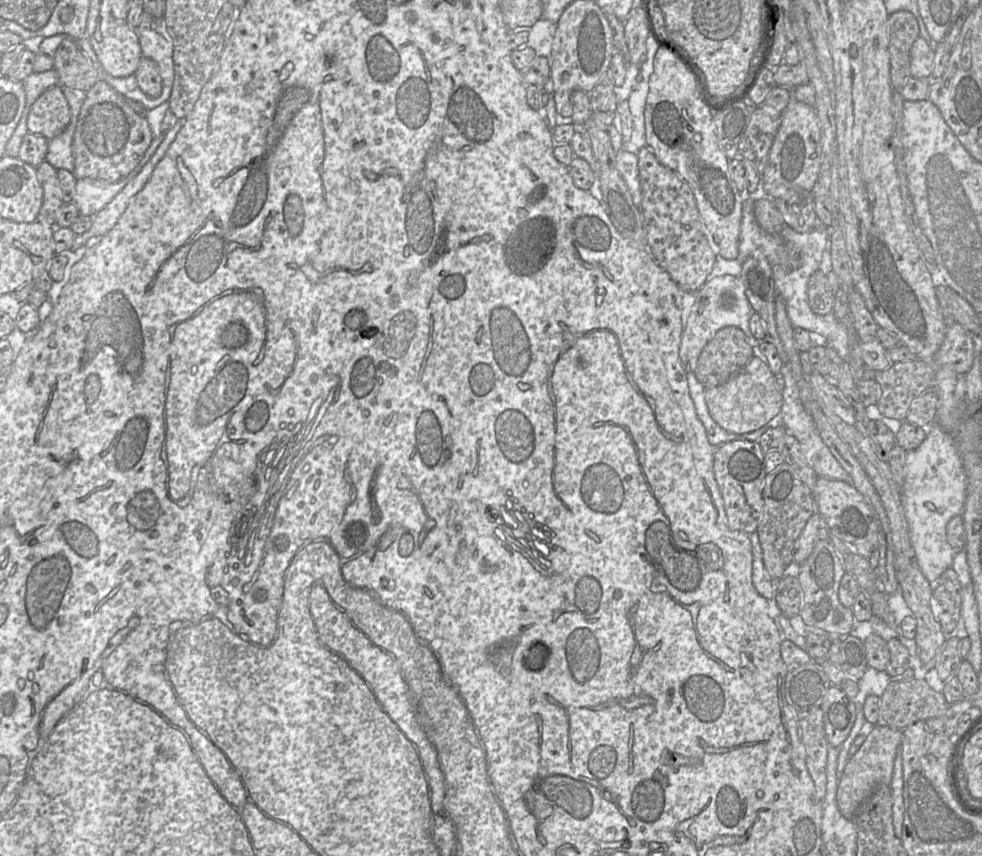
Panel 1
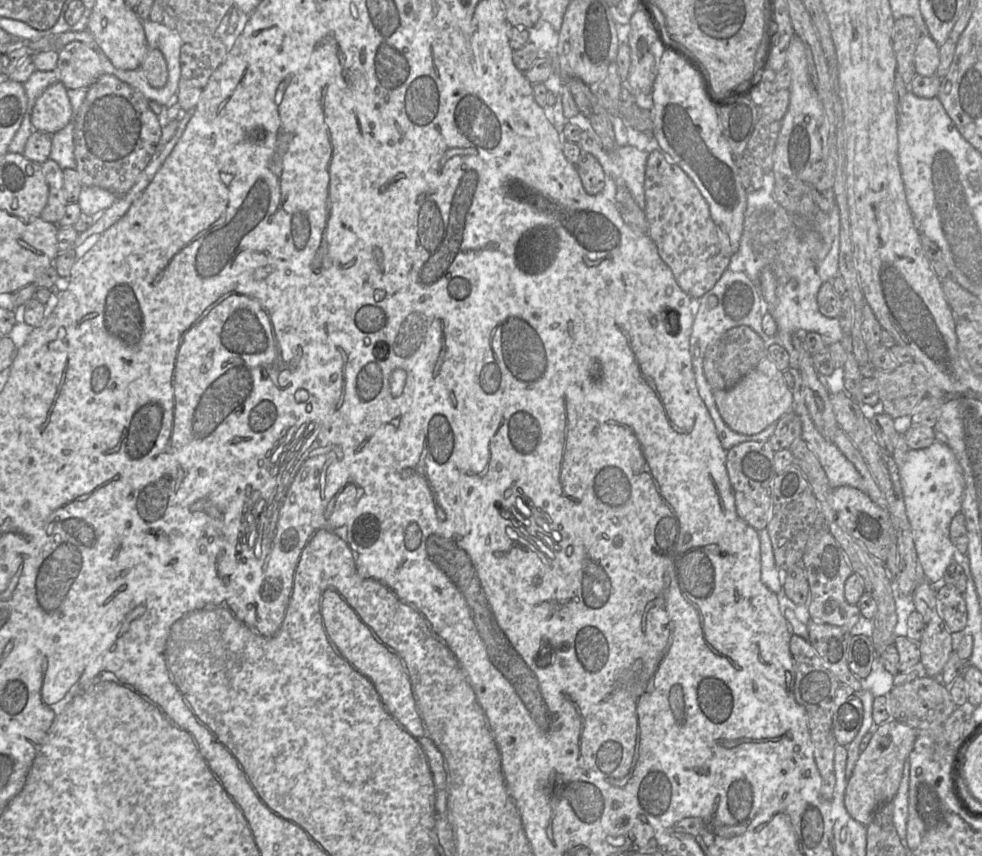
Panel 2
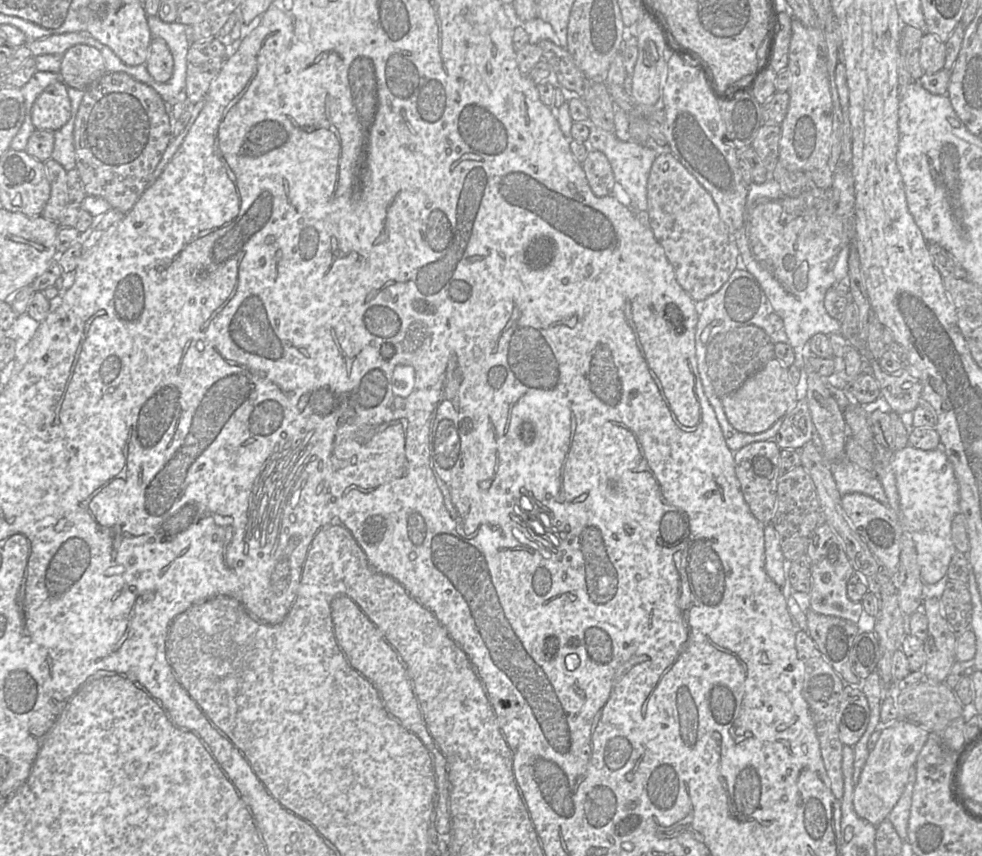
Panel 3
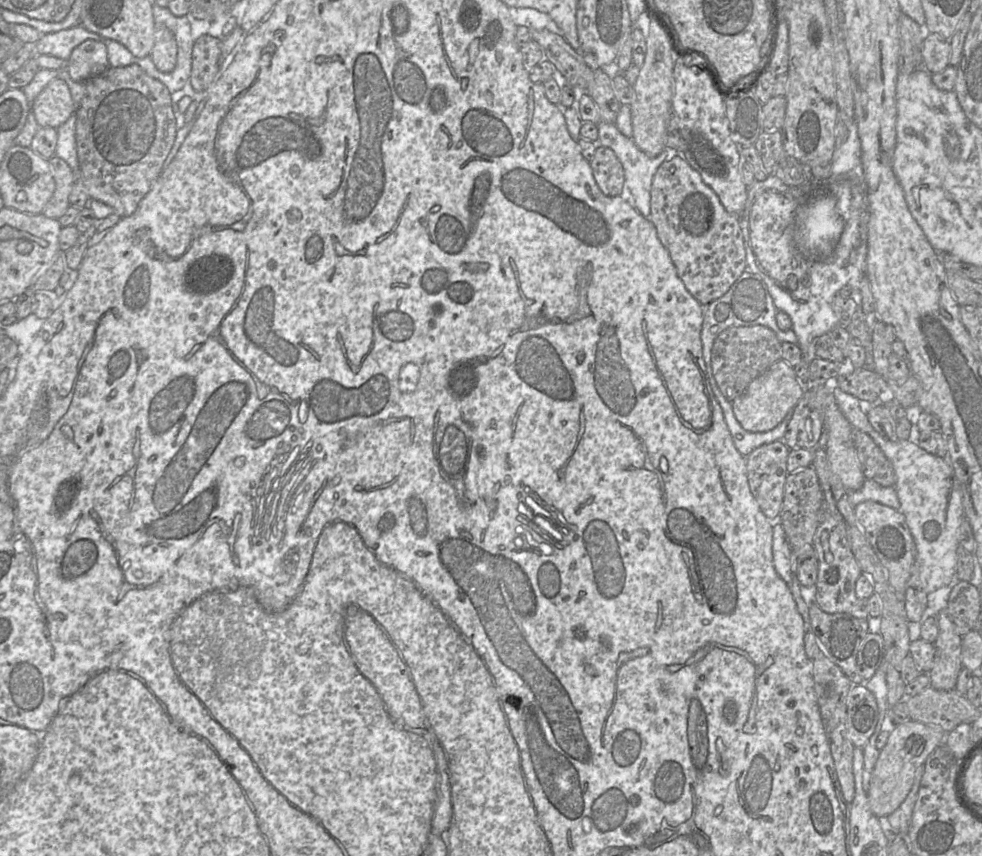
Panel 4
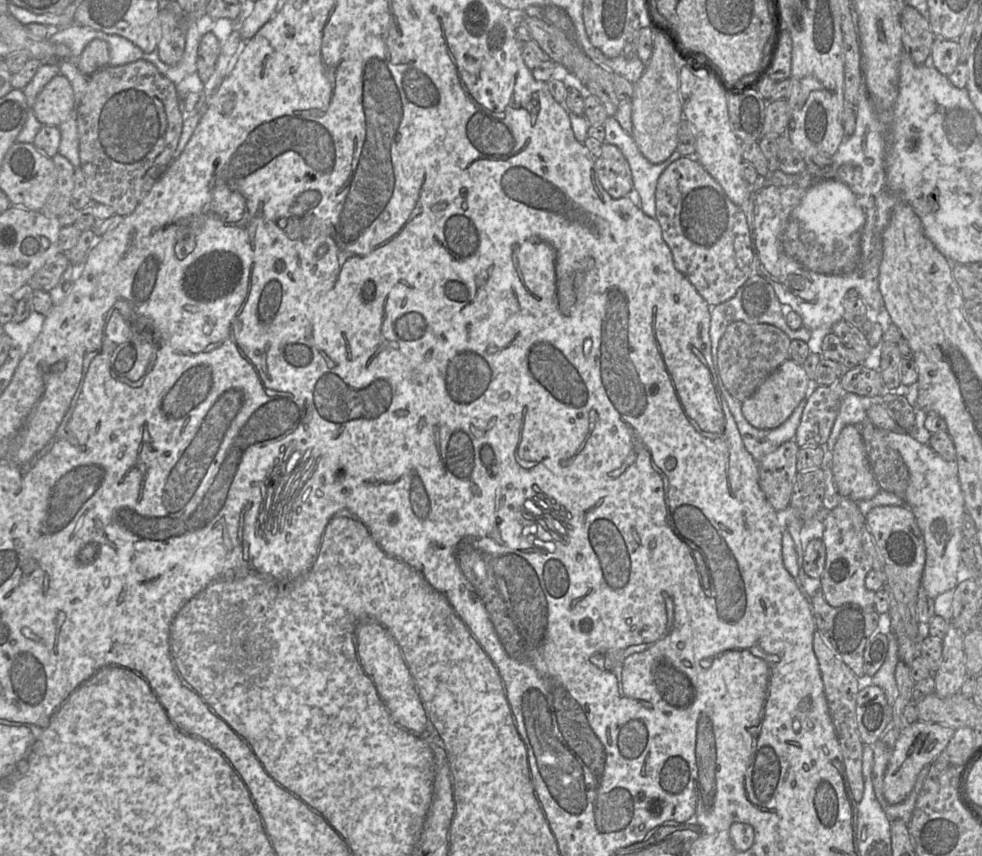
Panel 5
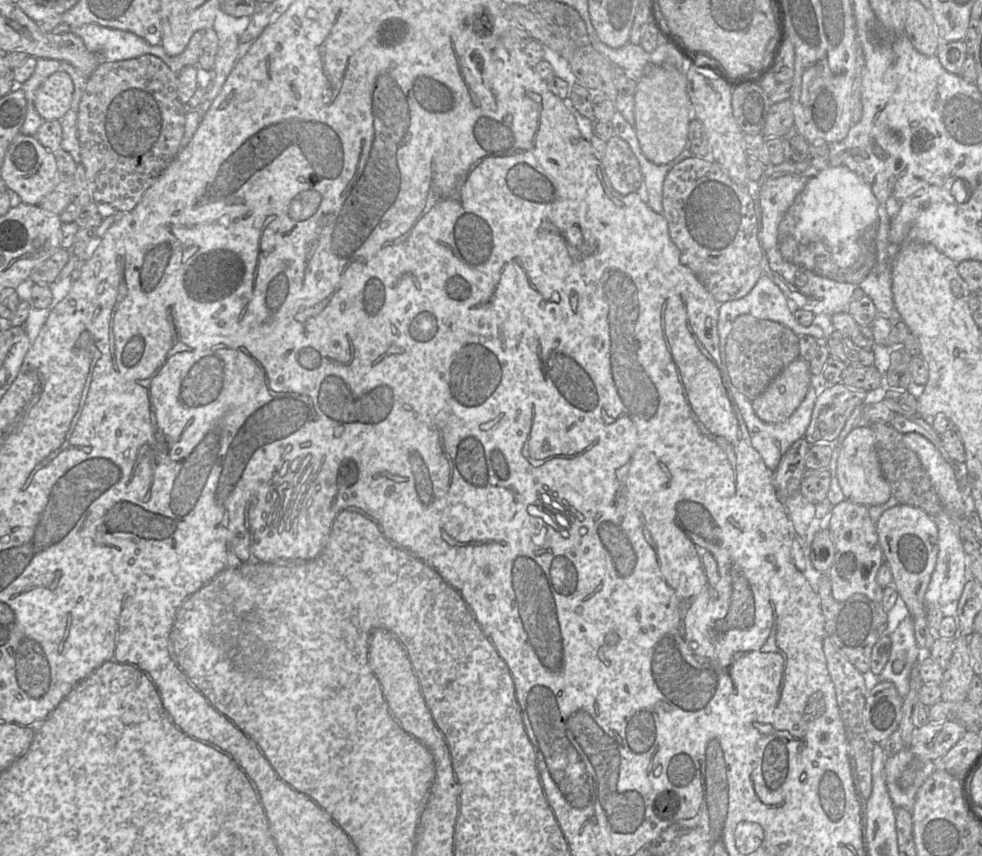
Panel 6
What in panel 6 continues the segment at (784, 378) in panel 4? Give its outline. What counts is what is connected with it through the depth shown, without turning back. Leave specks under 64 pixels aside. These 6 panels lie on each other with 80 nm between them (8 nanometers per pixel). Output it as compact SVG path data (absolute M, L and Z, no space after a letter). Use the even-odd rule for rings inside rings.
M795 359L752 400L752 408L765 423L783 422L800 406L810 383L809 364L805 360Z

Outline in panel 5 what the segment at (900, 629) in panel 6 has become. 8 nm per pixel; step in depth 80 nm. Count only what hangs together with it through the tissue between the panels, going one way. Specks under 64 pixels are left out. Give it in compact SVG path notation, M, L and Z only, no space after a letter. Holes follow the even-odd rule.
M889 632L888 634L888 652L884 663L875 675L862 675L858 678L858 686L860 689L871 685L879 686L885 693L886 699L892 705L898 696L897 684L895 681L895 670L899 662L898 658L898 642L896 637Z

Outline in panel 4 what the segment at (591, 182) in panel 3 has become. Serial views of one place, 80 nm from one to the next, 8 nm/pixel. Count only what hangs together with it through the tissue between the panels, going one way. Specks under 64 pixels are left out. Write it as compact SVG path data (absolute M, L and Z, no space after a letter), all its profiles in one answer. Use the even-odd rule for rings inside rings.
M597 146L589 167L601 194L611 198L620 196L625 184L624 169L610 148Z

